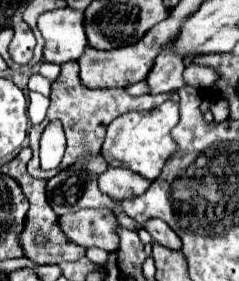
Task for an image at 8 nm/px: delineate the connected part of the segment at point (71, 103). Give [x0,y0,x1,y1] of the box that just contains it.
[27,62,173,180]

